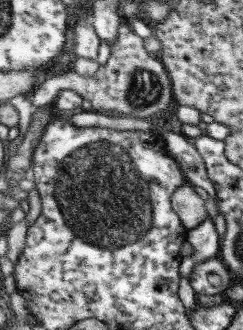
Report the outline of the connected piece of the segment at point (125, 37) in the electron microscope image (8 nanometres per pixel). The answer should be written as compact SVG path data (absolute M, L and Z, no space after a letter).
M122 21L117 26L115 41L110 47L106 65L98 67L89 77L79 77L75 71L66 70L34 87L25 97L34 106L53 104L61 90L71 90L91 103L91 110L109 114L149 119L169 107L172 88L162 64L149 56L143 47L143 40Z

